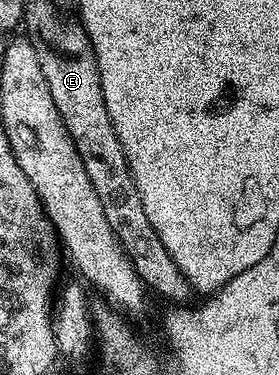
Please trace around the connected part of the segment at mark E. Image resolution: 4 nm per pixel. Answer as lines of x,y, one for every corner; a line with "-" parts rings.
30,19
27,23
35,42
41,48
52,50
44,48
40,51
42,73
46,77
46,85
50,85
50,97
54,97
54,105
58,105
58,113
74,141
74,149
78,157
82,157
82,165
86,165
86,177
90,177
90,185
94,185
94,193
98,193
98,201
102,201
102,213
106,213
110,229
114,229
145,288
149,292
157,291
164,299
173,299
173,304
183,304
187,300
184,298
193,294
192,286
178,265
174,265
166,245
158,241
154,225
150,225
150,217
146,217
146,209
142,209
142,197
138,197
126,153
114,133
110,113
106,113
96,54
92,51
88,34
76,21
71,23
68,19
60,19
52,24
48,19

